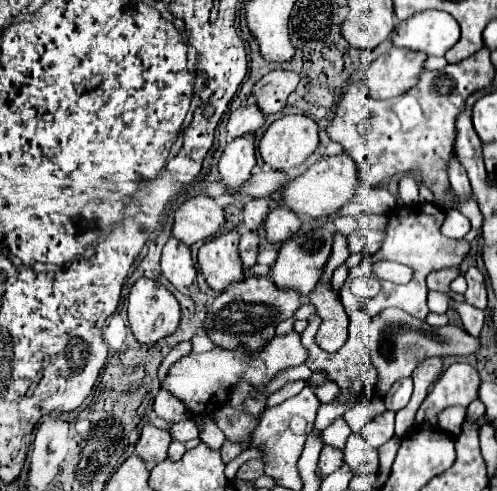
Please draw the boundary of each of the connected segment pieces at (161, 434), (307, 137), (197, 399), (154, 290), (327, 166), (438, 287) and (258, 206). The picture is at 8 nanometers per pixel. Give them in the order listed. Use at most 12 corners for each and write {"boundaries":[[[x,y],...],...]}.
{"boundaries":[[[146,423],[136,455],[148,469],[168,457],[172,437]],[[308,115],[276,119],[258,151],[272,169],[292,169],[318,147]],[[300,335],[258,351],[214,347],[170,367],[162,389],[194,415],[306,361]],[[158,281],[128,293],[128,323],[144,345],[176,331],[180,307]],[[350,155],[316,161],[288,181],[284,205],[334,215],[358,187]],[[440,269],[428,275],[428,289],[448,293],[460,269]],[[252,199],[244,205],[242,225],[258,231],[268,215],[268,199]]]}

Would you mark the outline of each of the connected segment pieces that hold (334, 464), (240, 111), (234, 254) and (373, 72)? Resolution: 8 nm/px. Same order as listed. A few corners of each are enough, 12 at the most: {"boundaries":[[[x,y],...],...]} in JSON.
{"boundaries":[[[322,447],[320,475],[328,475],[342,465],[342,451]],[[240,105],[228,117],[228,137],[264,125],[260,107]],[[238,229],[202,243],[198,265],[206,283],[224,291],[242,281]],[[390,47],[366,71],[370,95],[392,99],[424,73],[423,52]]]}

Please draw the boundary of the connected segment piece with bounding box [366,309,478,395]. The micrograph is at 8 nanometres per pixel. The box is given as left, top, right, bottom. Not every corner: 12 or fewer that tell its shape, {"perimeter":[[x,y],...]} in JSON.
{"perimeter":[[402,309],[366,325],[378,391],[428,357],[470,355],[478,339]]}

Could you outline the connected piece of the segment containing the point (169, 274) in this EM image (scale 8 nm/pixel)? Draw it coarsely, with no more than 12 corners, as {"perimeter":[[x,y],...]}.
{"perimeter":[[170,237],[162,273],[176,287],[196,281],[190,247]]}

